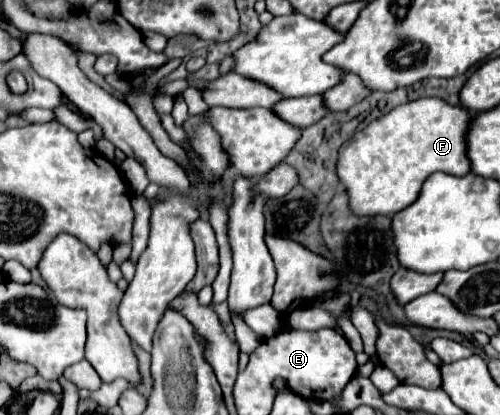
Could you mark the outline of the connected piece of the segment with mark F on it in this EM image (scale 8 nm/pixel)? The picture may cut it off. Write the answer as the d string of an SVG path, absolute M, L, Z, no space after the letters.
M419 98L393 108L379 120L373 120L367 128L357 132L339 150L337 176L345 184L349 194L349 206L357 216L393 216L419 198L423 180L433 172L447 172L453 176L465 176L471 172L471 160L467 160L467 132L473 114L463 106L453 106L441 98Z

